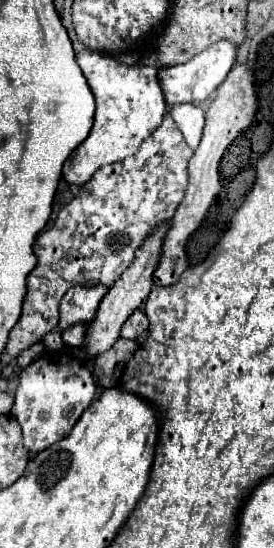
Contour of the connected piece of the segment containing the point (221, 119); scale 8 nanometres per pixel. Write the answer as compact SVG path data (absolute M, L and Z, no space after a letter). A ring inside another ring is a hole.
M235 64L235 68L231 68L227 80L217 88L217 96L205 114L203 138L201 138L199 148L195 150L193 158L189 160L189 186L187 186L183 202L179 204L179 208L171 220L171 230L167 232L167 238L163 242L161 260L155 270L155 284L161 284L161 286L175 284L179 280L179 276L187 270L189 262L187 262L187 254L185 254L185 244L187 244L189 236L199 228L213 198L217 196L217 192L221 188L219 160L225 154L227 146L239 136L239 132L253 122L255 112L257 112L257 96L255 96L253 78L247 72L245 64Z

